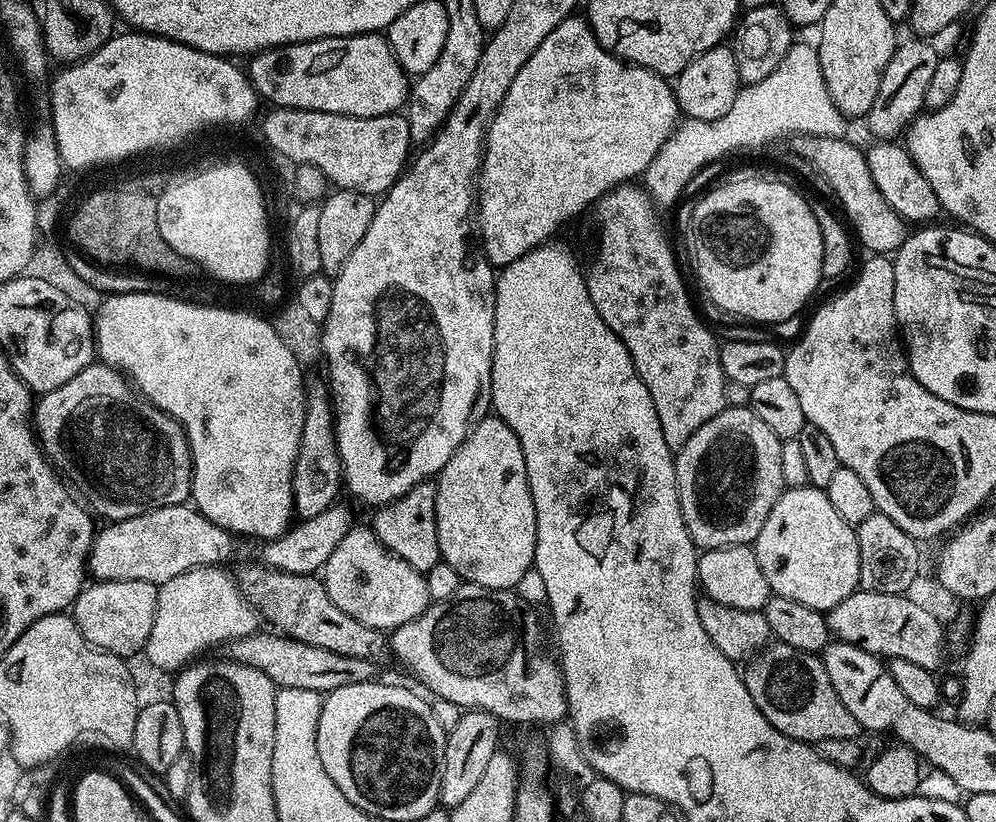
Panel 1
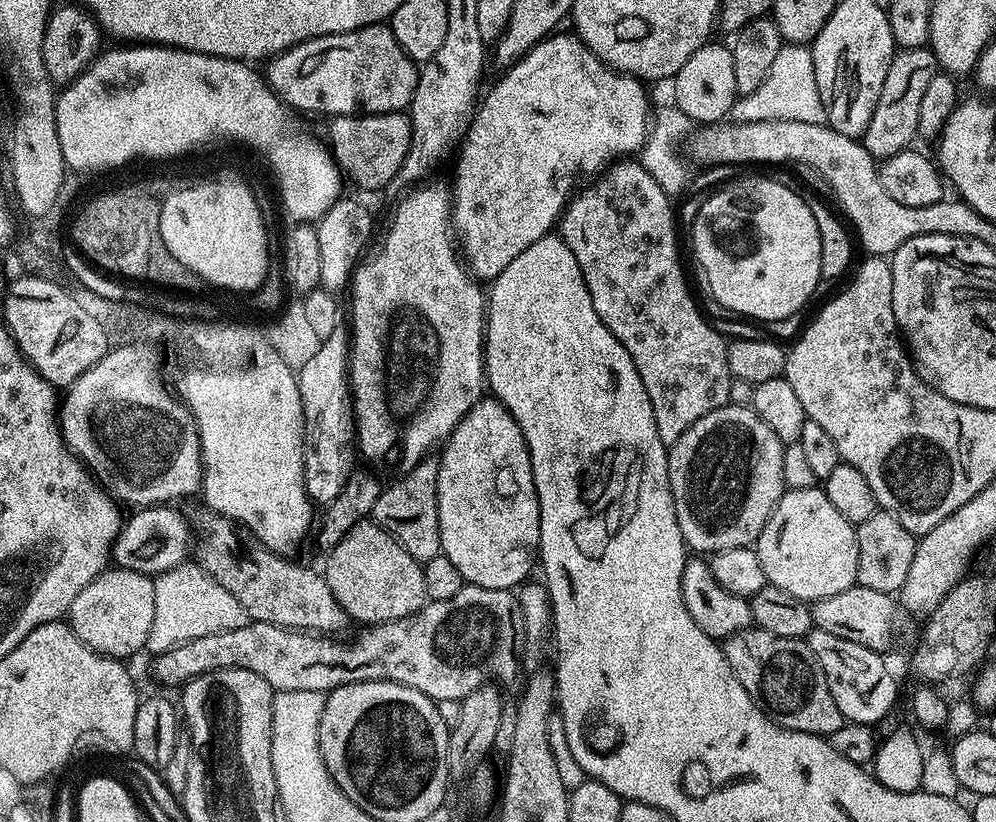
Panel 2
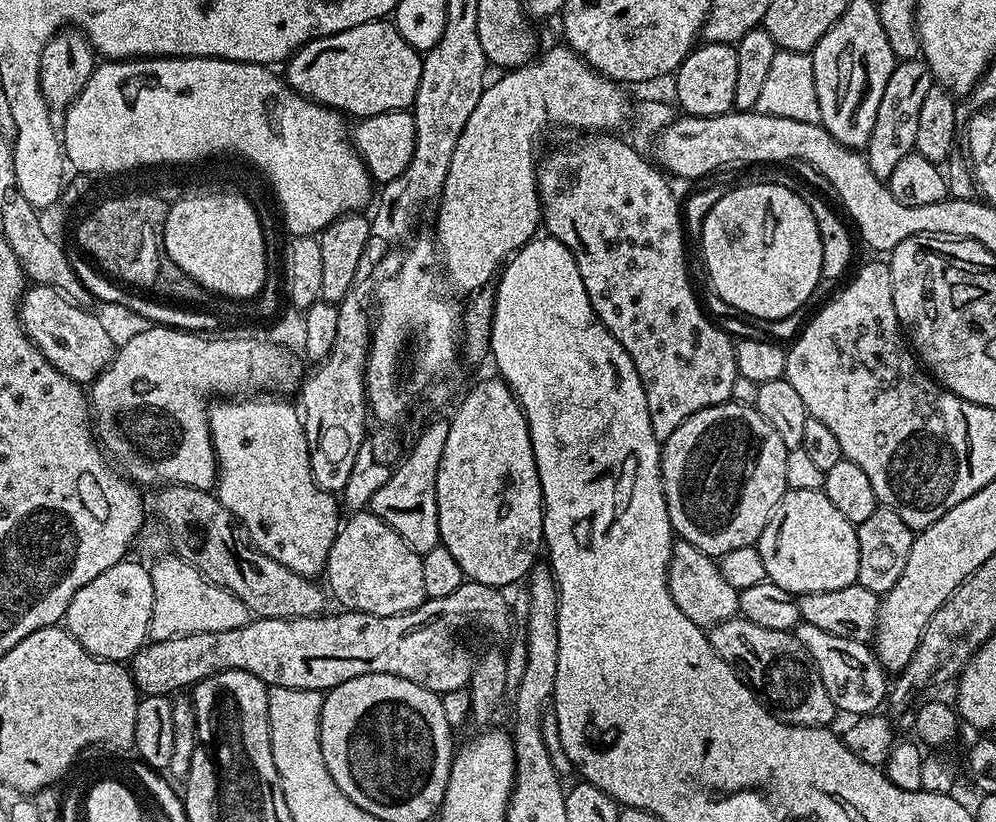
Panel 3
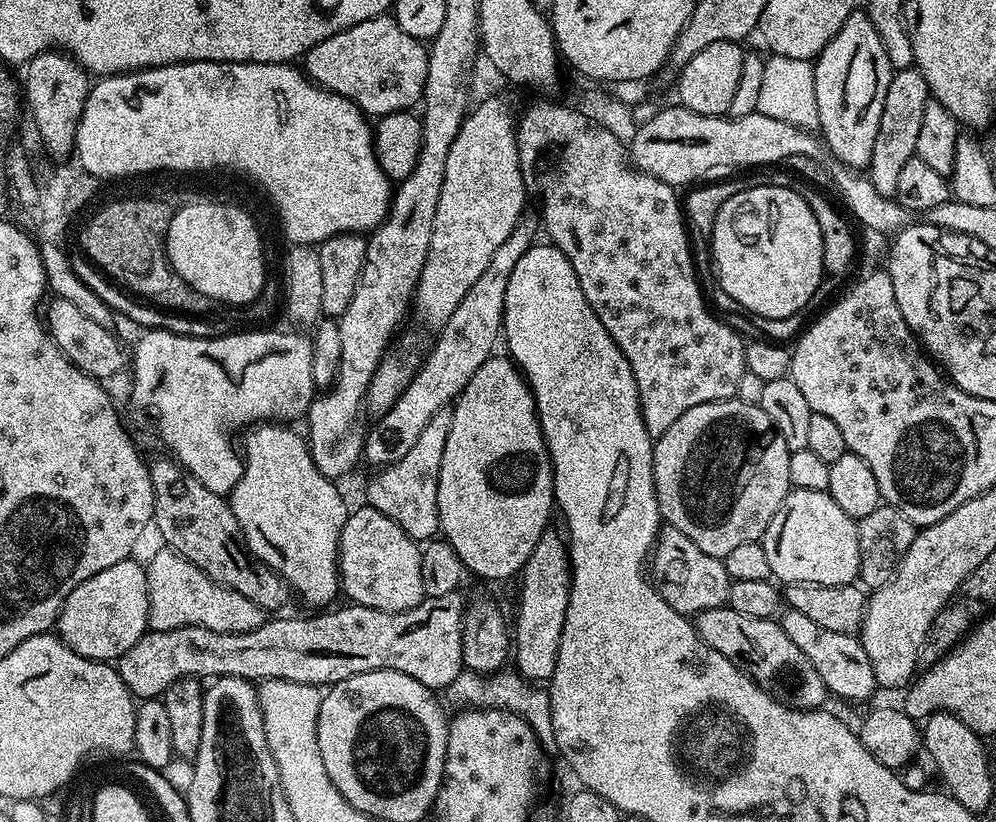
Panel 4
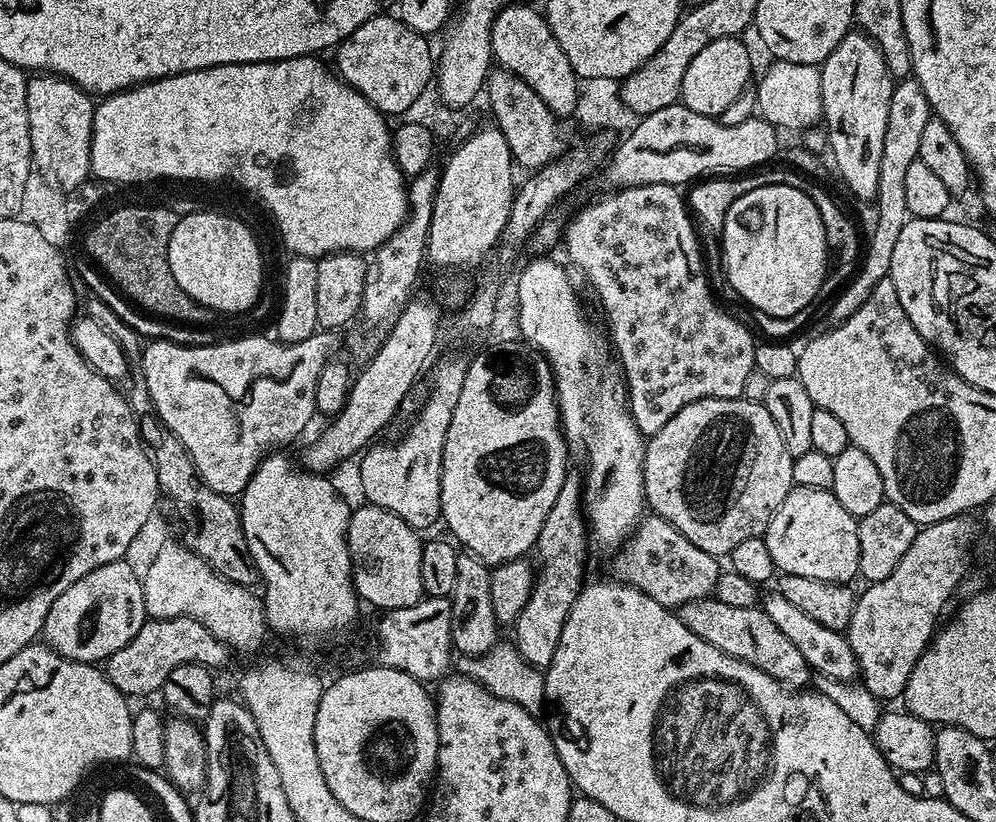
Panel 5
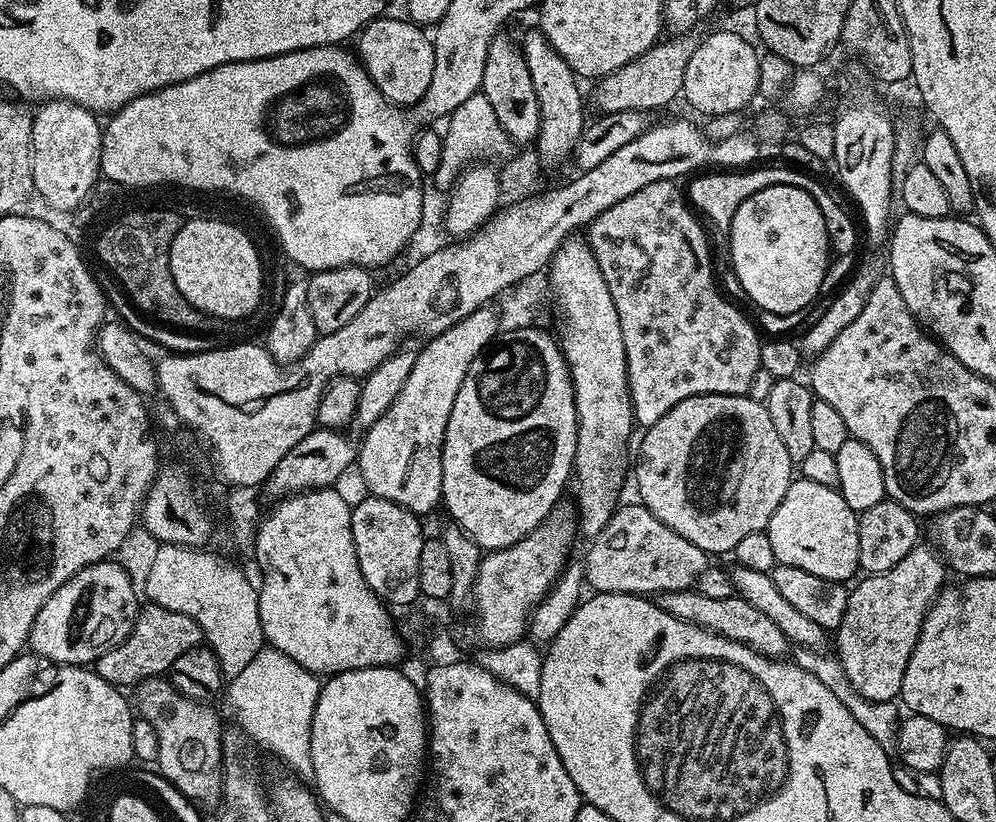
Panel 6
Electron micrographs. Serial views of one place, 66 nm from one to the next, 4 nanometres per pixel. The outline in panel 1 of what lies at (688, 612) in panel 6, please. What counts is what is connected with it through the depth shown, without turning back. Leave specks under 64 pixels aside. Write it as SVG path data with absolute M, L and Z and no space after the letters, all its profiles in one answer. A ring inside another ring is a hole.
M769 642L743 665L742 675L754 706L762 710L766 722L787 737L815 745L822 738L850 738L856 740L862 729L859 722L842 706L842 698L830 686L823 659L815 652L794 650L779 642Z

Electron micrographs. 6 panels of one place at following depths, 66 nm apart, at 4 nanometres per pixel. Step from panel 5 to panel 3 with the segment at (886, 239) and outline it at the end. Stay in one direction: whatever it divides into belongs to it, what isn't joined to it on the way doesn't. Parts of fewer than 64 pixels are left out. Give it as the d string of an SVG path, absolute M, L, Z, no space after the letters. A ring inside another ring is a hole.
M923 58L899 61L890 74L890 82L886 82L886 90L882 90L882 102L878 105L878 118L874 118L874 130L870 130L866 145L868 165L879 180L887 182L890 174L894 174L894 166L898 166L902 158L914 151L918 138L918 114L933 83L932 68Z

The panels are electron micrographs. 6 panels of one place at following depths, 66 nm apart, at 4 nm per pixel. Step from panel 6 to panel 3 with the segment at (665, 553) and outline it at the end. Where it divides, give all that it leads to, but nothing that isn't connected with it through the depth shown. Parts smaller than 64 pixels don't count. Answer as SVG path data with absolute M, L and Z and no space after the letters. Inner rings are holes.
M677 539L672 546L672 561L668 567L668 589L682 614L705 630L732 619L740 611L740 593L726 578L722 578L719 563L702 550Z

